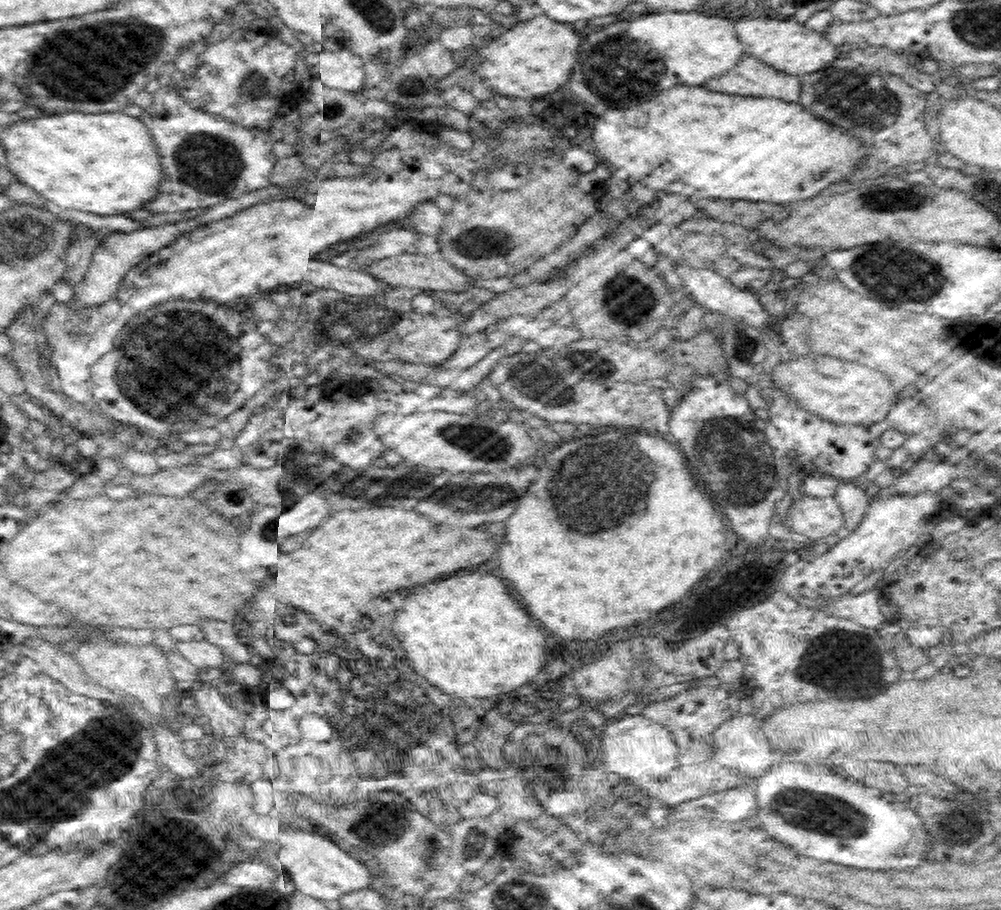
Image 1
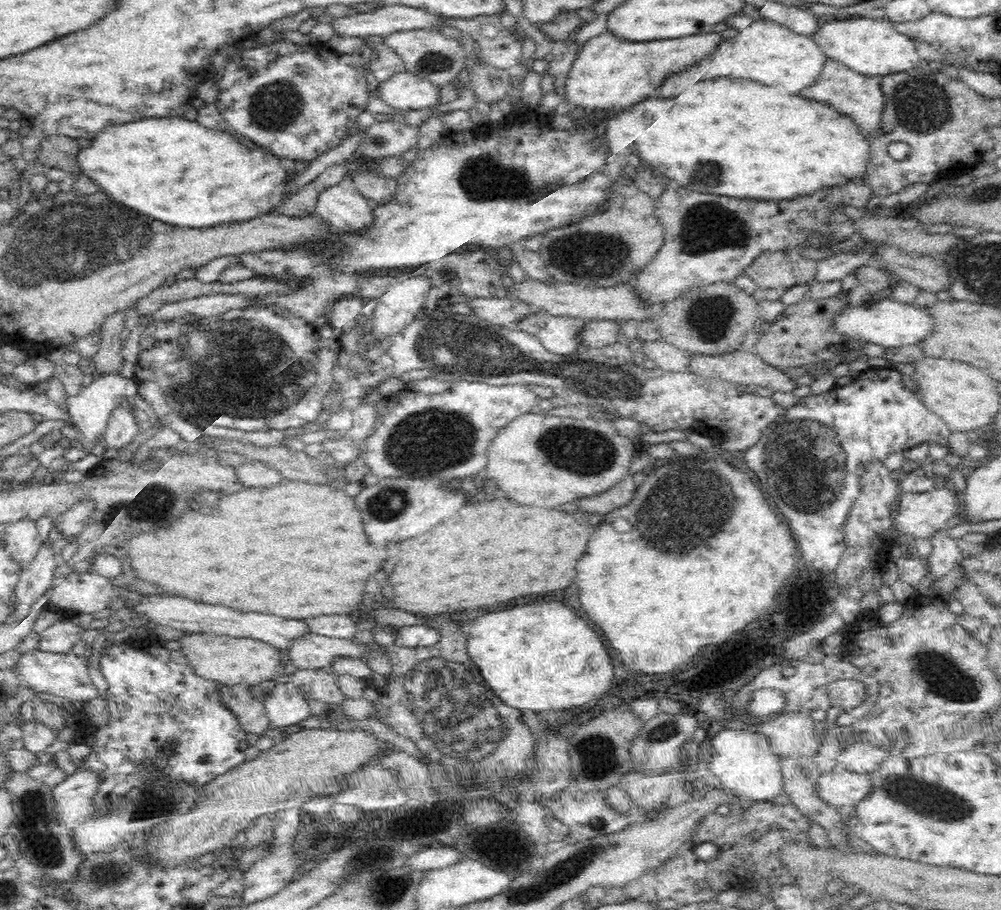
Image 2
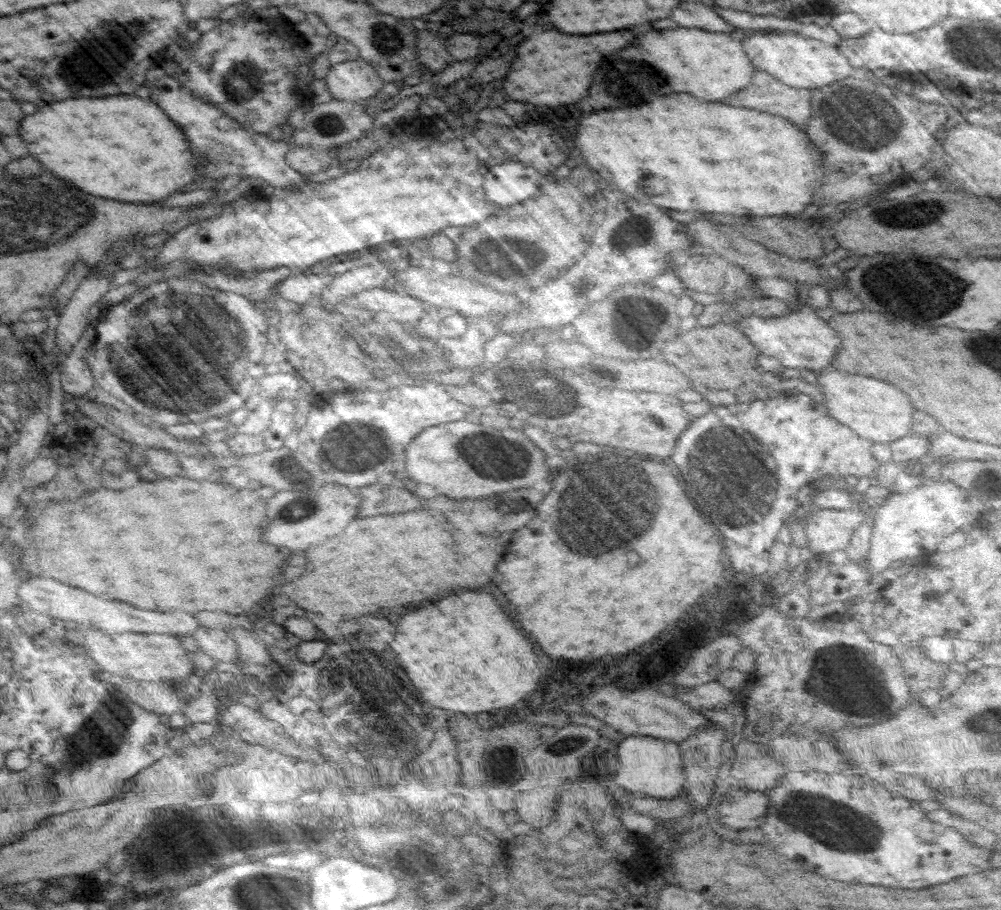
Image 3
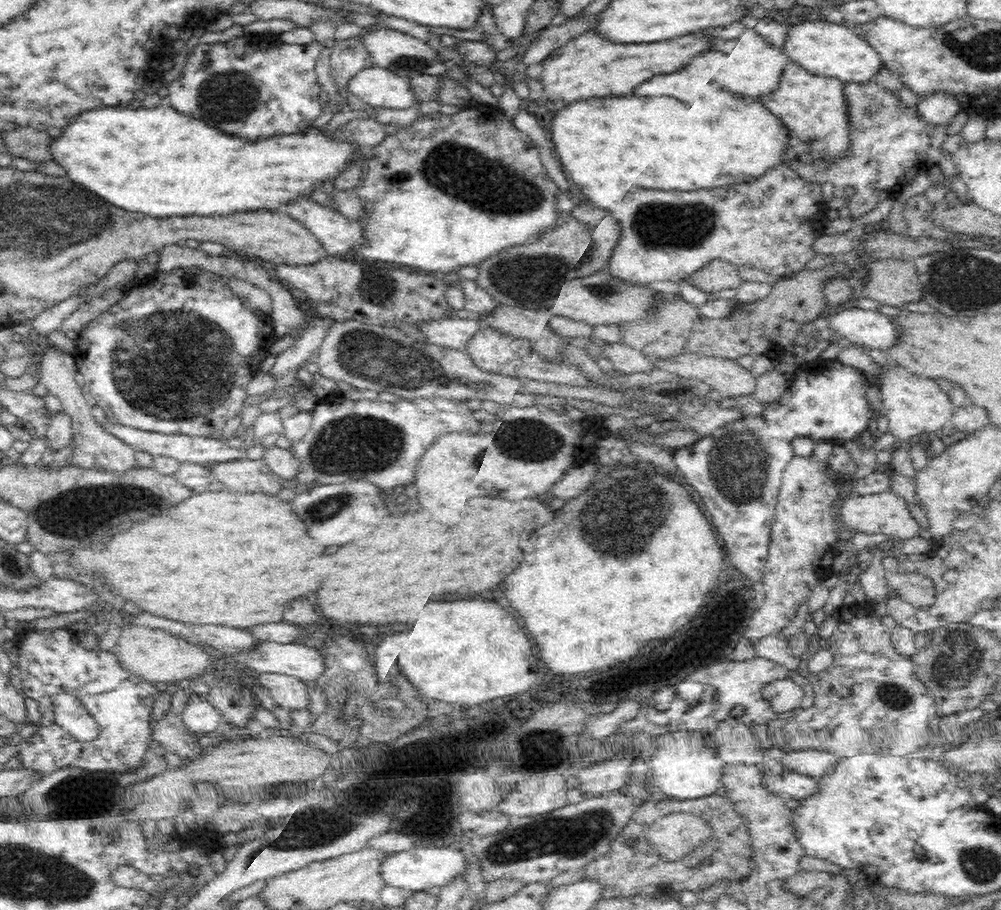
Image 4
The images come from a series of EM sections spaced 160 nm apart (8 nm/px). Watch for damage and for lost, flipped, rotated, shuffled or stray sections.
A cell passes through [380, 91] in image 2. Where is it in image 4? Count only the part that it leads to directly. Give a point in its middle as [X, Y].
[377, 89]

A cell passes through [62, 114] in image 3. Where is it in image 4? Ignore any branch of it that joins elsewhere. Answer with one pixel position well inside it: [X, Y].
[159, 164]

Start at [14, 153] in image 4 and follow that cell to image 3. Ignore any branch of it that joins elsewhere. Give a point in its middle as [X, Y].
[3, 117]

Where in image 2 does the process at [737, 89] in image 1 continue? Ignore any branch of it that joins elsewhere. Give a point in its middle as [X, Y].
[861, 97]

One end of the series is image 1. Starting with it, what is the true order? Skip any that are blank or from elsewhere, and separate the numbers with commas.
1, 3, 2, 4

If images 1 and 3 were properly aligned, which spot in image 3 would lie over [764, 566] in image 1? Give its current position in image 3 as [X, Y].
[763, 580]

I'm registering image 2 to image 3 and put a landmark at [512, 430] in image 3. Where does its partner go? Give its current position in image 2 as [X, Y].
[583, 425]

